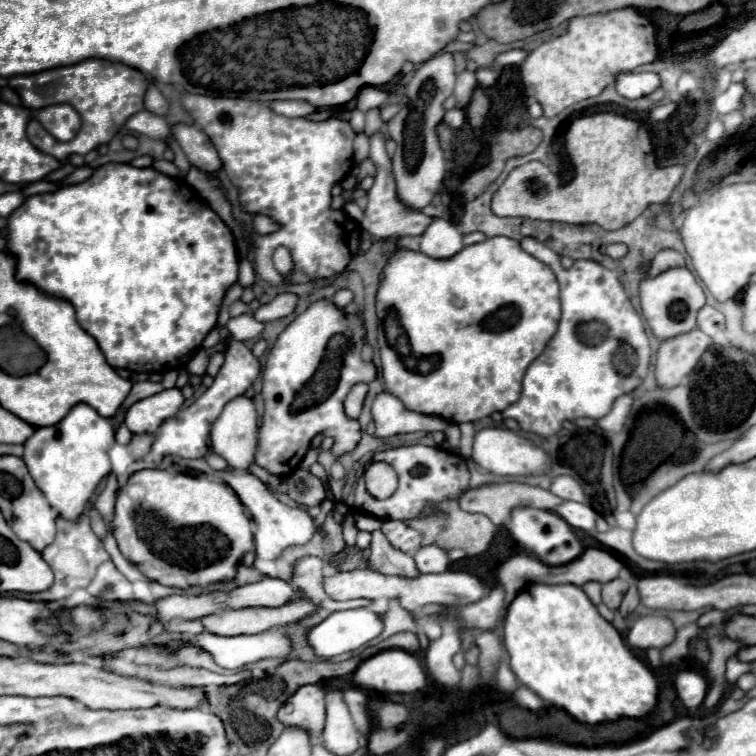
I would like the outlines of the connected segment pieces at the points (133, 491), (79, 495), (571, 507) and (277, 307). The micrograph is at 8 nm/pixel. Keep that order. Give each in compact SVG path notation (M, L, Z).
M140 470L130 476L128 484L116 496L116 516L112 522L120 552L134 564L154 564L154 568L140 568L150 580L172 586L210 586L214 582L232 580L236 568L246 552L254 550L254 522L248 520L236 492L222 482L212 482L206 476L194 478L186 474L172 474L168 470Z
M76 404L60 424L36 428L36 432L24 442L22 460L26 462L34 484L40 488L58 516L76 522L86 510L102 478L112 472L108 452L114 444L116 440L110 420L102 418L88 404Z
M562 502L560 508L556 508L556 514L572 528L576 530L594 530L594 522L596 522L596 512L588 506L588 504L580 504L580 502Z
M284 292L284 294L278 294L270 304L260 306L254 312L254 318L260 320L260 322L278 320L278 318L284 318L284 316L292 314L294 308L296 308L296 304L298 304L298 296L292 294L292 292Z

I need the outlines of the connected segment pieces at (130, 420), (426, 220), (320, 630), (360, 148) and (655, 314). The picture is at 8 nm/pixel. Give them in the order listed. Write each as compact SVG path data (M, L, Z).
M178 388L162 390L156 396L136 402L126 414L126 426L132 434L154 434L160 424L180 410L184 396Z
M374 132L370 136L370 160L376 166L376 180L374 186L368 190L368 206L364 210L364 218L362 218L362 228L366 232L370 232L374 238L398 238L398 236L416 236L422 234L428 224L432 222L432 216L426 216L422 212L410 210L404 204L400 204L398 196L396 196L396 182L392 180L392 166L390 166L390 156L386 154L384 148L384 134L382 132Z
M350 608L350 610L332 612L320 624L312 626L306 632L306 642L314 650L316 656L328 660L332 656L338 656L338 654L362 648L364 644L368 644L370 640L374 640L376 636L380 636L382 630L384 630L384 622L382 622L382 614L380 612L374 612L370 608Z
M356 134L356 138L354 138L354 160L356 160L356 164L360 164L366 158L368 158L368 136Z
M672 268L658 274L656 278L644 276L640 284L640 304L652 334L660 340L670 340L672 336L680 336L698 326L696 314L706 304L706 296L688 268Z

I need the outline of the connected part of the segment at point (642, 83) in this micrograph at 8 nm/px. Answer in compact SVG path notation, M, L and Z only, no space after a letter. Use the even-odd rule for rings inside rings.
M628 72L628 74L618 74L616 76L616 90L624 98L636 100L652 94L656 88L660 88L660 76L656 72Z

